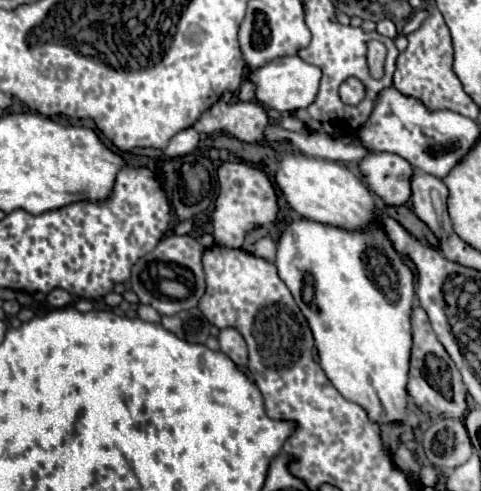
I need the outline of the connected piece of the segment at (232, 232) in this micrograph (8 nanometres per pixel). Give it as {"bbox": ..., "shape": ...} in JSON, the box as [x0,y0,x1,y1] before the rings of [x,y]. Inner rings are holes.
{"bbox":[210,162,278,248],"shape":[[[224,162],[218,168],[220,194],[210,214],[214,244],[226,248],[240,248],[246,234],[258,226],[270,226],[278,218],[278,192],[266,172],[248,162]]]}

